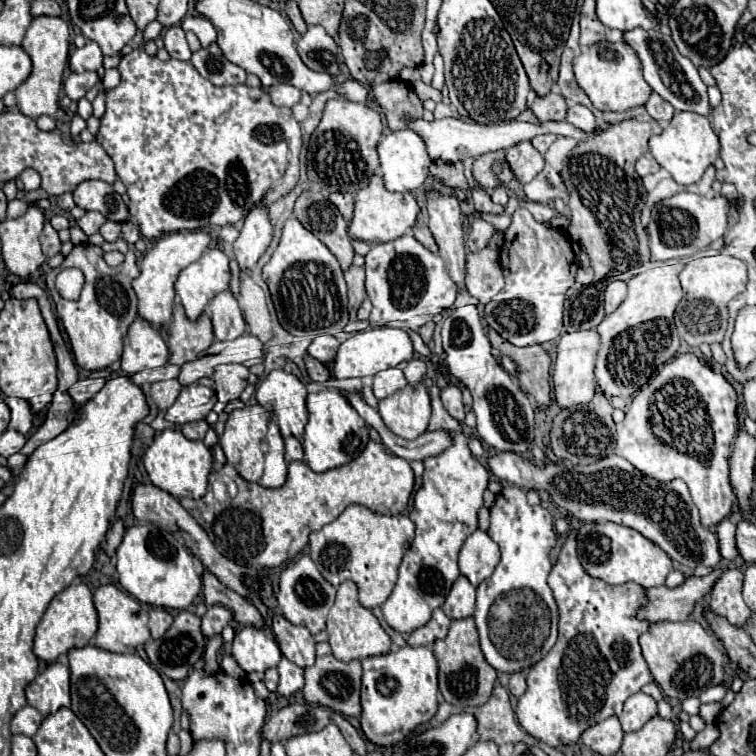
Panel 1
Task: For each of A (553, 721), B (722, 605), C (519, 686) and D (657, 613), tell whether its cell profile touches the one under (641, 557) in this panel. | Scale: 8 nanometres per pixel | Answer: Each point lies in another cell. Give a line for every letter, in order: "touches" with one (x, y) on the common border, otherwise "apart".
A: touches (600, 578)
B: apart
C: apart
D: touches (654, 586)

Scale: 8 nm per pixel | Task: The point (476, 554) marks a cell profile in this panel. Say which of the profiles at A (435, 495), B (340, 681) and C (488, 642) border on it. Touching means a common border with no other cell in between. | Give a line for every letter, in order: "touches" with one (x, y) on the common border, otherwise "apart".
A: touches (460, 548)
B: apart
C: touches (498, 560)

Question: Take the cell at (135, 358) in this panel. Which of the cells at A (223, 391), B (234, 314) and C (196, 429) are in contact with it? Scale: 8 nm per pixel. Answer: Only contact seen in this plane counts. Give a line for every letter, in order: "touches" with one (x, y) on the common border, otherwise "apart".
A: apart
B: apart
C: apart

